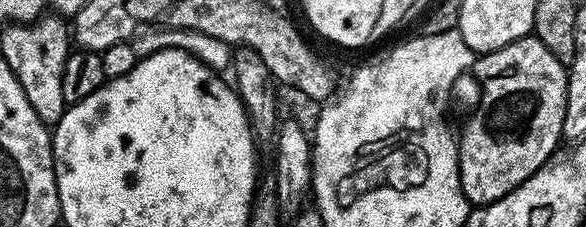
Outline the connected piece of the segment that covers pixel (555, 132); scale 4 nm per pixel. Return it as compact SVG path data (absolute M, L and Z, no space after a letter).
M532 34L519 38L515 42L511 42L507 46L503 46L494 52L486 52L478 55L475 60L475 73L477 72L477 80L481 83L481 97L477 100L477 109L469 116L469 121L465 124L461 136L457 140L457 161L459 162L459 174L461 175L461 189L463 194L468 198L470 205L484 206L495 202L499 198L503 198L511 190L515 190L519 185L531 178L531 174L535 174L543 167L546 162L558 151L557 143L562 143L563 137L563 118L565 117L565 107L567 106L567 86L569 85L569 73L566 65L559 62L559 58L555 58L555 54L551 54L551 50L547 50L547 46L543 46L543 42L539 42L539 38Z

